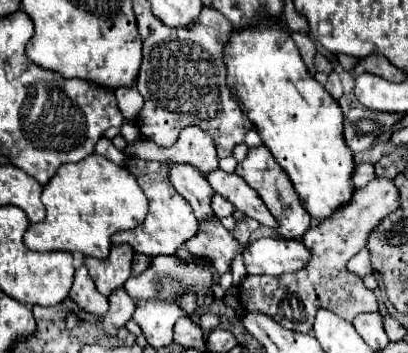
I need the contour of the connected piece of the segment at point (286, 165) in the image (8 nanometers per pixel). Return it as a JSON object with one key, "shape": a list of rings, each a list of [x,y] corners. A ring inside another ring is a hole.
{"shape":[[[263,23],[263,27],[257,27],[255,31],[233,31],[225,47],[225,63],[229,71],[227,83],[233,97],[239,105],[245,107],[243,111],[261,135],[263,145],[273,153],[275,161],[289,175],[305,211],[313,219],[327,219],[339,207],[349,203],[355,191],[355,161],[353,151],[343,139],[343,111],[339,103],[323,89],[323,85],[311,77],[291,39],[291,33],[287,33],[283,27],[271,27],[271,23]]]}

